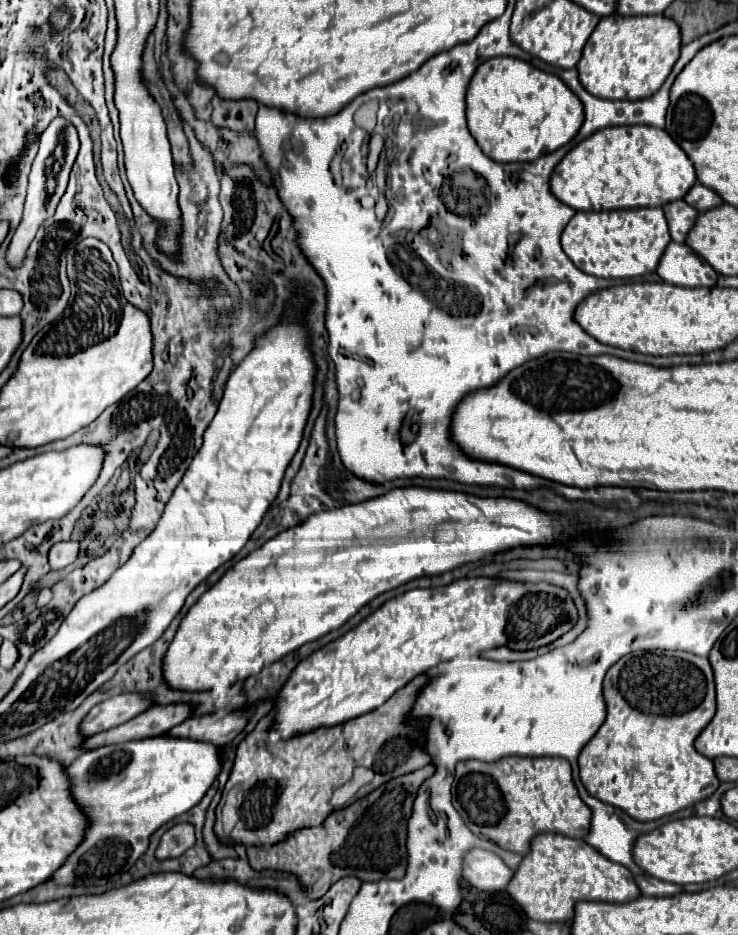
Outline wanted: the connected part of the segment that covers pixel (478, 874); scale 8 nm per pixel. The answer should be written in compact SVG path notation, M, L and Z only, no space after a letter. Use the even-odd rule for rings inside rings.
M470 849L462 863L462 877L480 891L502 891L514 871L492 851Z

